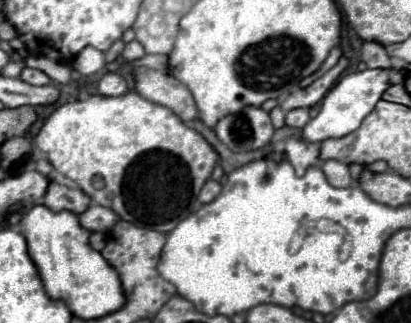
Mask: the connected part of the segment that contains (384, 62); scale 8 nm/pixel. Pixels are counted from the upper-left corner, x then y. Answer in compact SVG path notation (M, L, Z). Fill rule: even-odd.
M366 41L360 49L360 59L366 63L366 67L370 69L392 69L392 61L384 49L382 43L376 41Z

